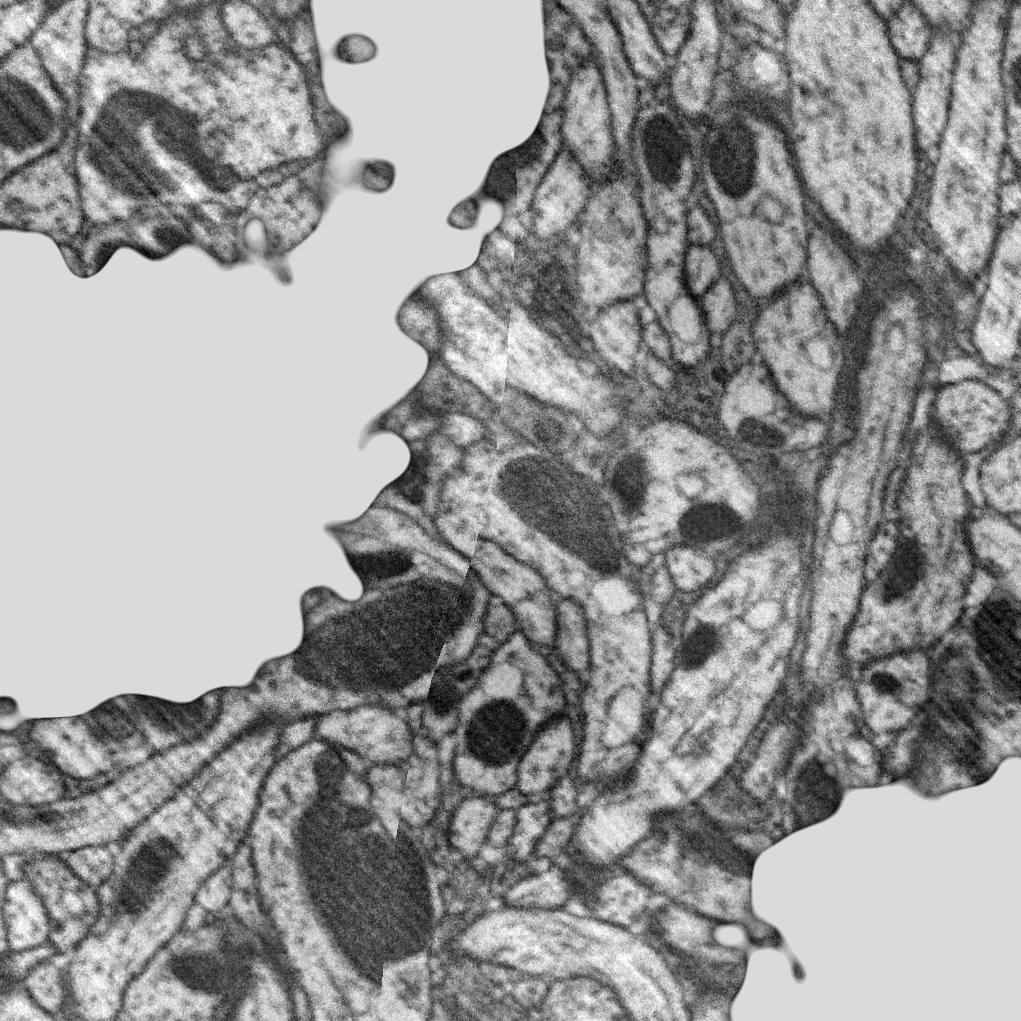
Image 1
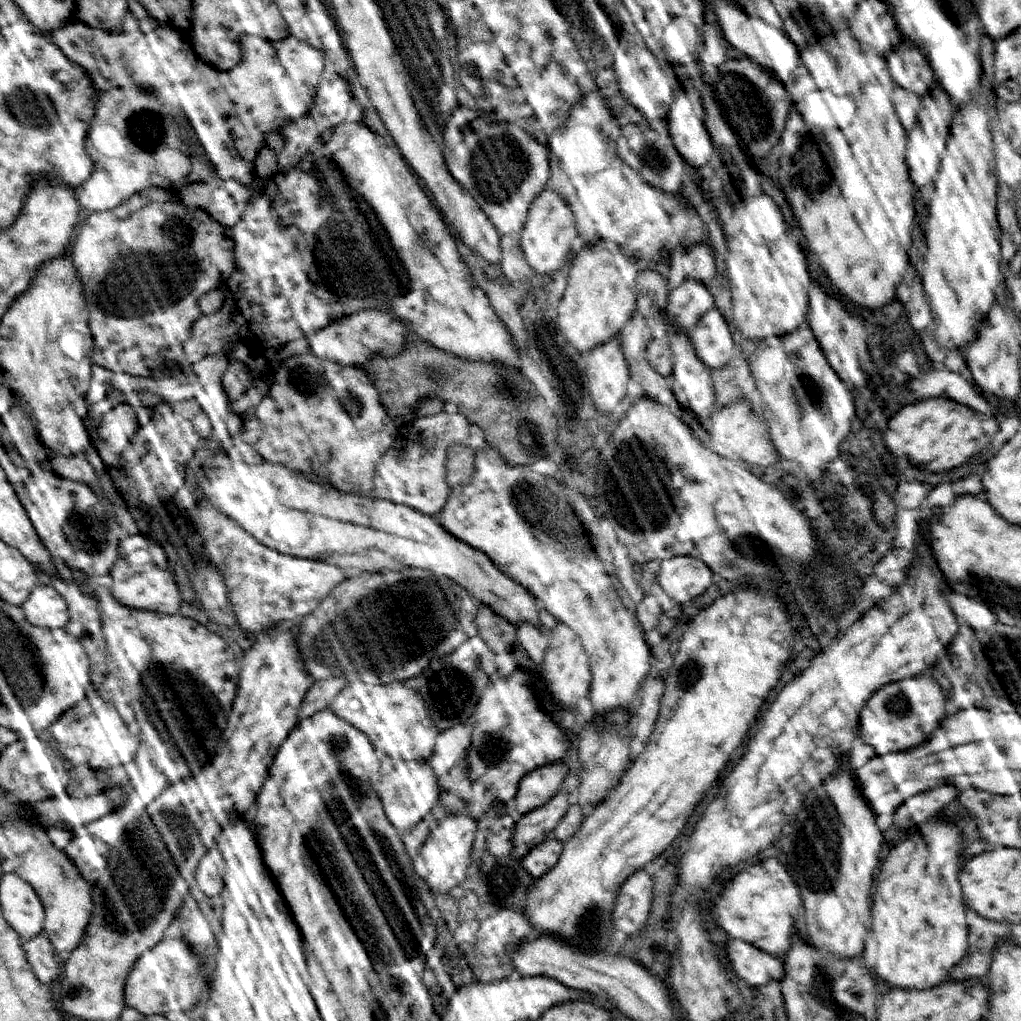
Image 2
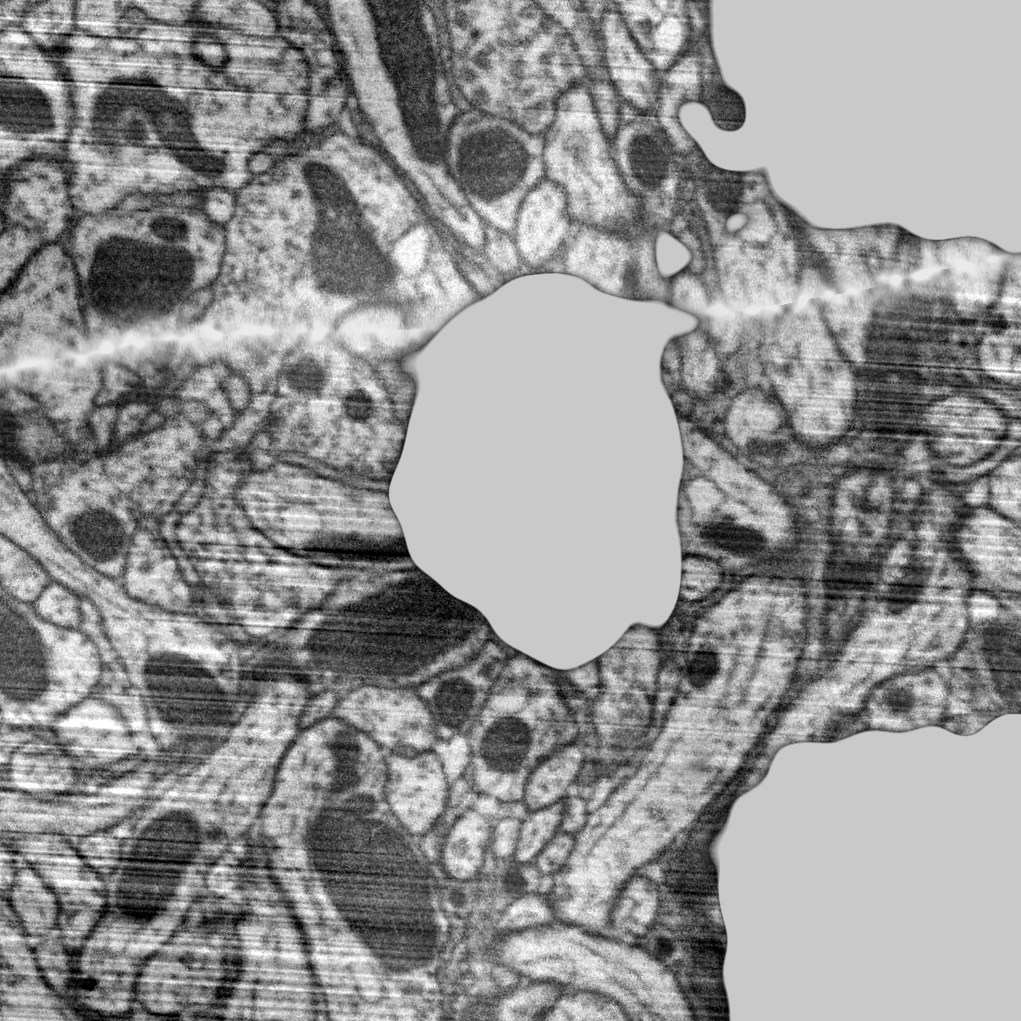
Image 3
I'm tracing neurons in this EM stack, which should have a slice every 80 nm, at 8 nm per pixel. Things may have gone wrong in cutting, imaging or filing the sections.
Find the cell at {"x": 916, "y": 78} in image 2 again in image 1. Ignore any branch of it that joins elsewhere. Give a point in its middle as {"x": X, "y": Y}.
{"x": 910, "y": 31}

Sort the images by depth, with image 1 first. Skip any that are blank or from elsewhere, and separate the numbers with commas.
1, 3, 2

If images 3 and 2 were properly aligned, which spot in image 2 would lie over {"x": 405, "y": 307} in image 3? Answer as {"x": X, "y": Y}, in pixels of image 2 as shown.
{"x": 414, "y": 302}

